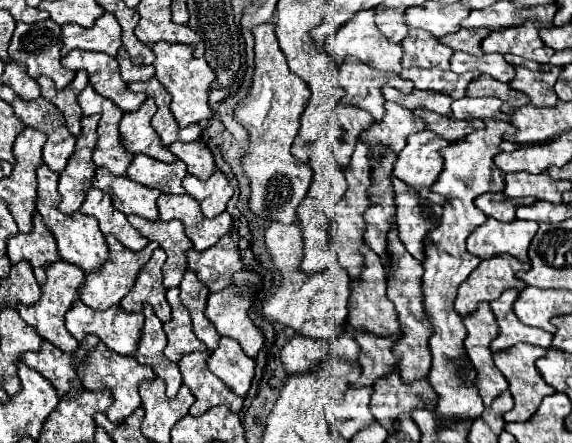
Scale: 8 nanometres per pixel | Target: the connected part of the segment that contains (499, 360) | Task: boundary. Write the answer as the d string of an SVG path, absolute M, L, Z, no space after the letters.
M518 343L518 345L510 347L510 351L498 351L498 353L494 353L494 363L502 371L502 375L506 377L506 381L510 385L510 393L514 397L514 409L504 415L504 421L508 421L508 423L510 421L528 421L536 413L536 409L540 407L542 399L546 395L554 393L554 387L550 387L550 385L544 383L542 375L538 373L538 369L534 365L536 359L540 359L542 355L546 355L546 349L534 347L534 345L526 345L526 343Z

